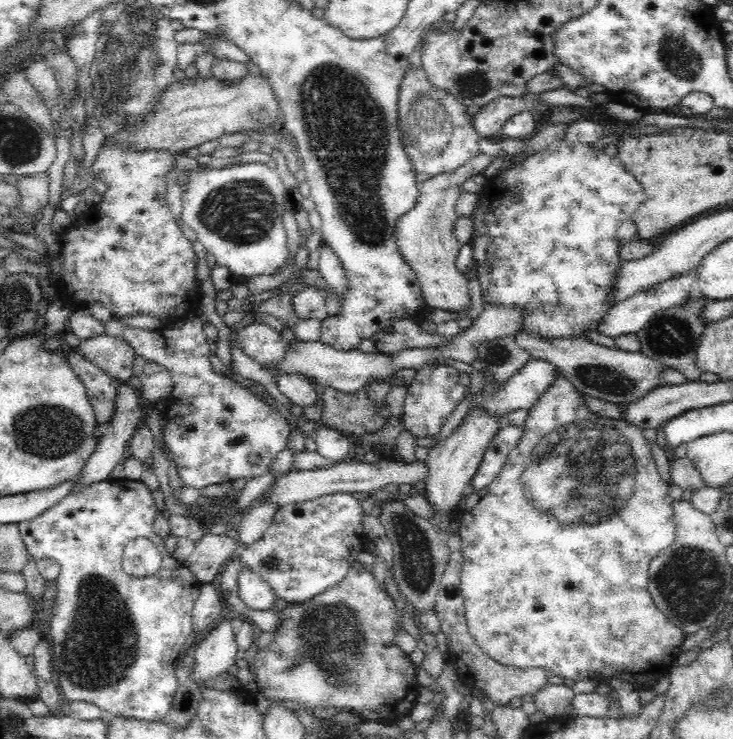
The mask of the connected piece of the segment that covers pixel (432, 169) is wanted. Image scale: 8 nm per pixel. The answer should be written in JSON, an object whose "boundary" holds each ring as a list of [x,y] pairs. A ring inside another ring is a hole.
{"boundary":[[[411,66],[408,68],[399,90],[399,130],[403,133],[403,146],[411,158],[416,173],[425,174],[428,177],[453,173],[453,170],[464,166],[470,158],[480,152],[478,142],[482,137],[473,130],[469,120],[472,116],[466,113],[465,107],[448,93],[434,89],[429,84],[423,68],[412,68]]]}

